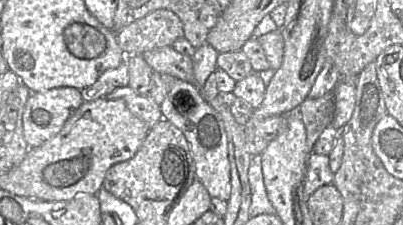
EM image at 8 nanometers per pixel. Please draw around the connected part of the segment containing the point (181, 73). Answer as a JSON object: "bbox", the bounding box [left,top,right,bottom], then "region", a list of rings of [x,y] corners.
{"bbox":[142,46,193,83],"region":[[[172,46],[145,52],[142,57],[153,71],[193,83],[191,56],[180,54]]]}

